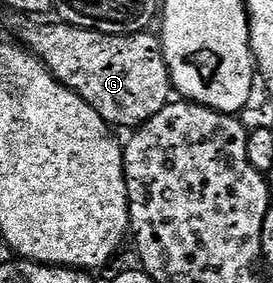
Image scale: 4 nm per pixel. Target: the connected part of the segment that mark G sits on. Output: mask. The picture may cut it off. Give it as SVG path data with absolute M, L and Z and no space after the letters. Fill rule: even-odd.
M30 20L20 21L18 40L59 82L81 95L108 125L138 127L172 100L171 72L165 63L163 42L156 34L154 37L154 32L109 35L66 23L30 25Z

